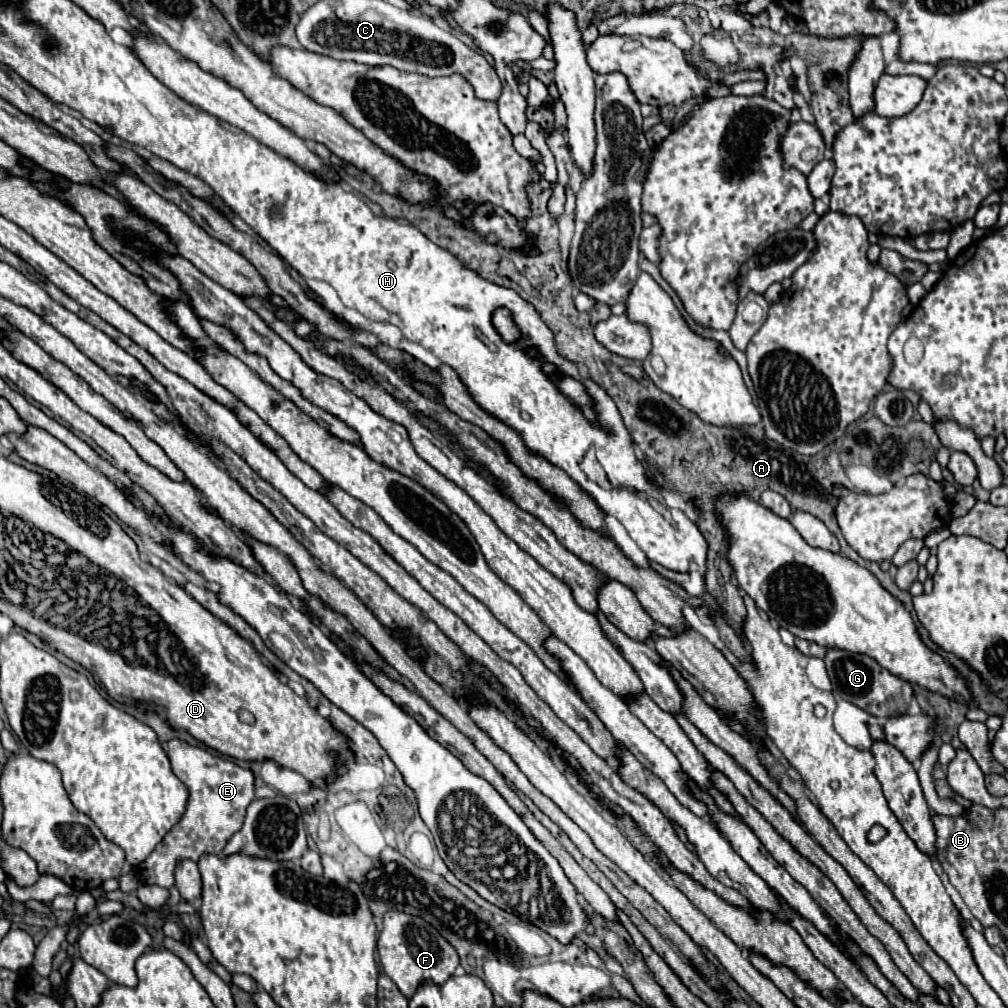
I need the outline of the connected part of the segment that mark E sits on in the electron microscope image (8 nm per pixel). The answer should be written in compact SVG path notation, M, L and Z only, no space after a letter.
M172 738L166 742L168 760L172 764L172 772L186 784L190 796L186 810L178 824L162 838L162 842L154 848L154 852L136 866L138 880L144 884L156 884L162 888L170 888L174 884L174 864L182 858L198 860L202 854L222 854L226 842L234 832L242 828L244 814L248 804L254 800L254 774L248 768L234 764L232 760L218 758L204 748L190 746L184 740Z

